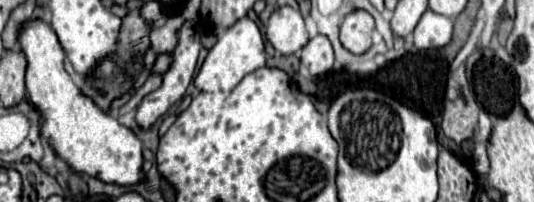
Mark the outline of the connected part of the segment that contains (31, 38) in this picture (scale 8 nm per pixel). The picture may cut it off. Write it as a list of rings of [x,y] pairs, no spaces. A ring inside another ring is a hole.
[[[42,18],[28,20],[18,36],[18,46],[26,56],[26,94],[28,102],[38,110],[42,124],[40,136],[48,146],[60,156],[72,172],[98,178],[106,184],[132,186],[146,182],[146,172],[142,170],[142,142],[138,136],[122,126],[114,116],[100,110],[92,98],[84,96],[80,88],[72,82],[66,72],[64,48],[50,24]]]

